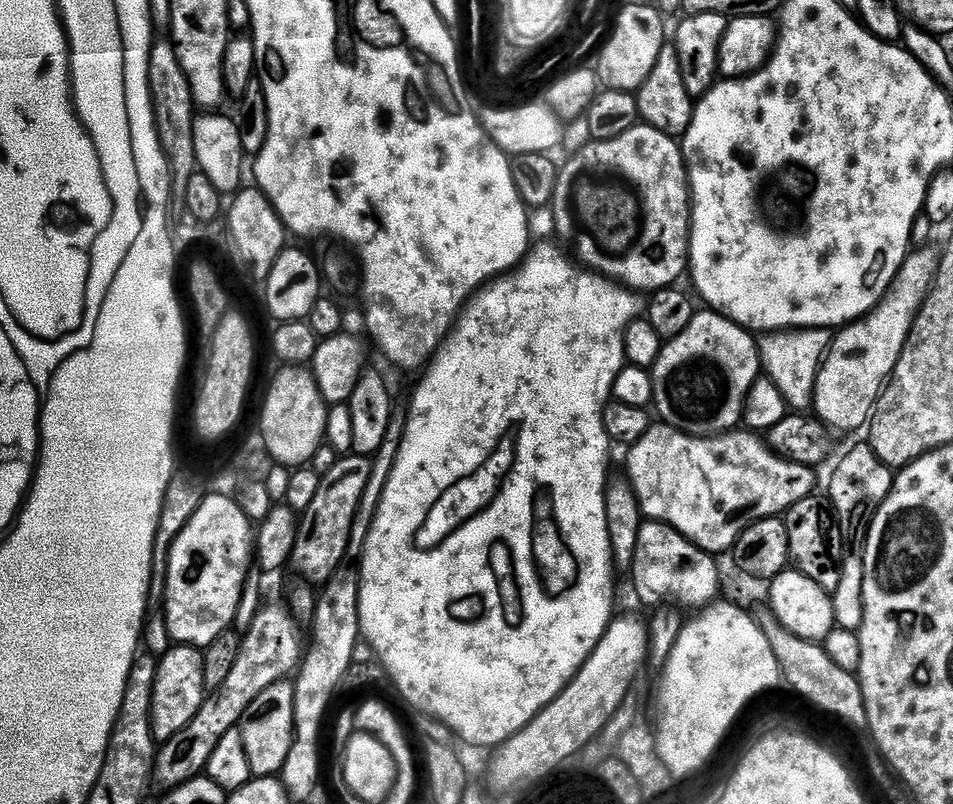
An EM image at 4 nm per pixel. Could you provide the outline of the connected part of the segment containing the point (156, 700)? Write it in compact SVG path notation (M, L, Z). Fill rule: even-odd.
M188 644L169 647L166 655L159 657L152 695L152 737L158 742L174 738L198 714L206 689L204 686L204 654L201 649Z

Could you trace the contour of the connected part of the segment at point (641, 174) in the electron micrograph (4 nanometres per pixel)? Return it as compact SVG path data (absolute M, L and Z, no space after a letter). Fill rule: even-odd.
M633 126L628 128L620 136L610 137L608 140L593 139L585 148L580 148L565 164L559 169L560 177L554 186L554 198L550 203L552 210L552 220L556 223L556 232L560 235L561 245L569 244L576 248L575 259L584 260L583 267L591 270L629 290L637 293L651 294L660 291L677 283L680 275L685 275L690 264L690 229L692 227L692 201L690 199L690 189L688 187L688 165L684 162L684 153L681 145L675 139L666 134L662 134L656 128L647 126Z

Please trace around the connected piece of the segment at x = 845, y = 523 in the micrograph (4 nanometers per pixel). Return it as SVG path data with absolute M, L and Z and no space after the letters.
M871 443L856 444L836 464L832 472L832 481L828 484L827 495L830 497L830 507L838 525L838 536L848 543L848 556L844 564L839 565L840 581L838 590L831 593L832 609L836 619L835 627L848 632L859 633L864 617L862 602L862 582L864 581L864 544L868 541L868 528L878 514L882 502L892 489L894 479L893 469L883 464Z

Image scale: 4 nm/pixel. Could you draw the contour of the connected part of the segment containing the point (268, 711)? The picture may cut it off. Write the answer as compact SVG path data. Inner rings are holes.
M287 679L279 680L274 686L262 690L246 710L239 722L242 746L246 746L246 762L250 762L253 777L276 776L283 773L288 751L292 748L292 738L296 734L295 687Z

